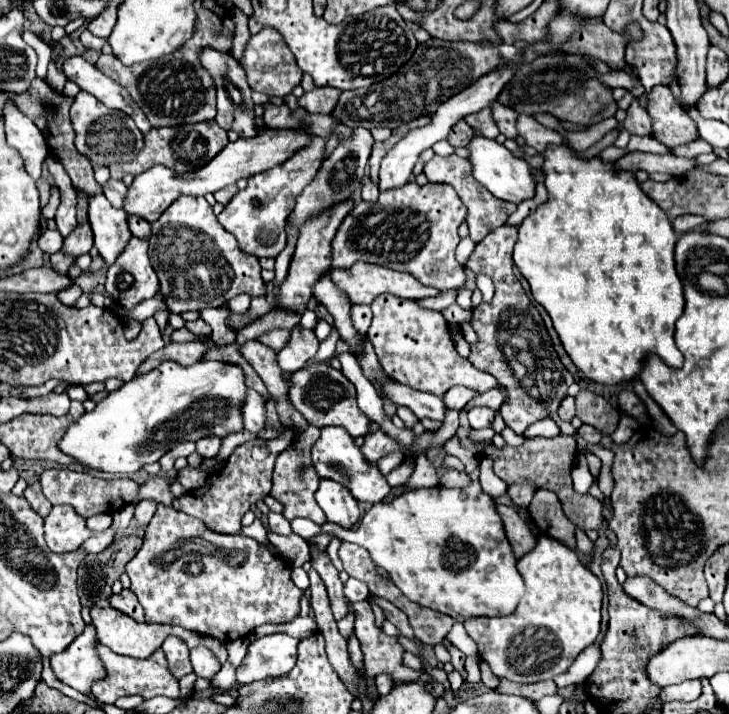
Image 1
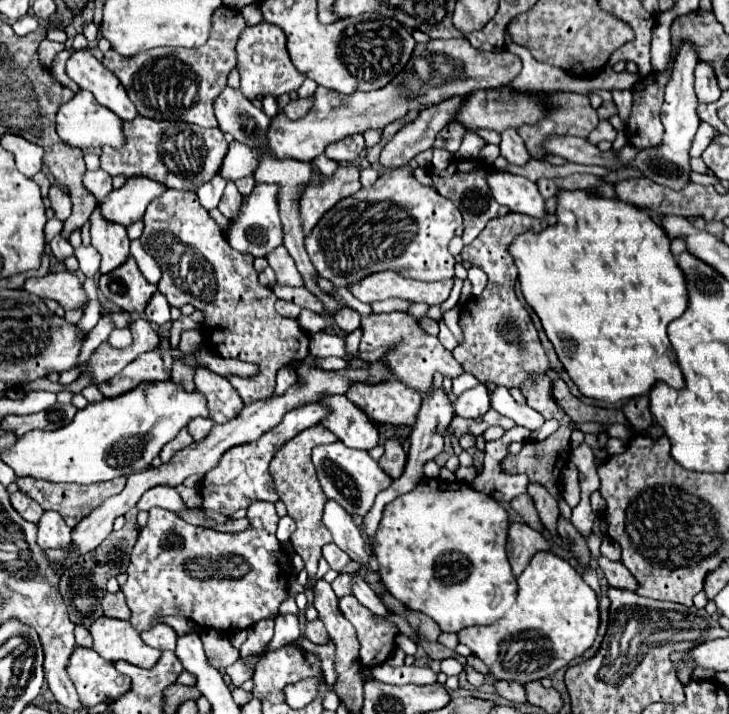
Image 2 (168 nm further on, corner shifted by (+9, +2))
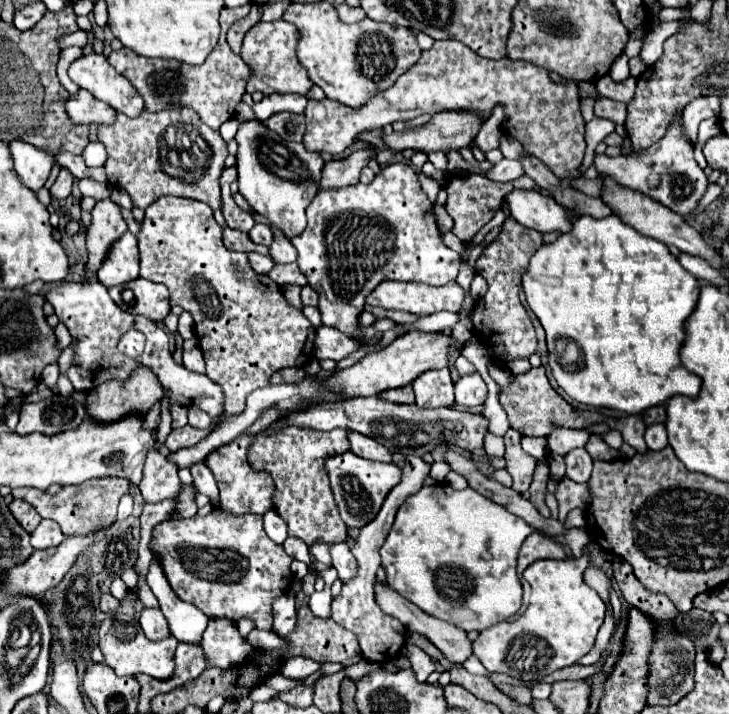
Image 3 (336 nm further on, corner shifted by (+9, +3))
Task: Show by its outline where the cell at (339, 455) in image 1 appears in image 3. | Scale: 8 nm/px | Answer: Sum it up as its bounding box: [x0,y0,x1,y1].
[324,452,402,528]

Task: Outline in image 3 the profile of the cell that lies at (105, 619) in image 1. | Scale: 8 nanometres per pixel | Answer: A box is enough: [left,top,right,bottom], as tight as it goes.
[98,616,178,680]

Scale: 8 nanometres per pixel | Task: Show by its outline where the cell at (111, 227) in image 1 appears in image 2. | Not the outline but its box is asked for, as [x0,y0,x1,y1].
[90,207,130,275]

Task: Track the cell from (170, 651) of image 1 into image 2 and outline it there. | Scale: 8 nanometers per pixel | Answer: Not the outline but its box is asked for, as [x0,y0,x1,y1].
[140,623,178,651]

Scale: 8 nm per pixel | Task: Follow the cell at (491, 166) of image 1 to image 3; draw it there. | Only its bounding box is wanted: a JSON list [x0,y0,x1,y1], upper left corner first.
[506,190,570,232]

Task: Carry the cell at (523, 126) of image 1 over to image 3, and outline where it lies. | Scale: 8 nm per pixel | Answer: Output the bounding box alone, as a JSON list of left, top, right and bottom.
[594,110,708,216]

